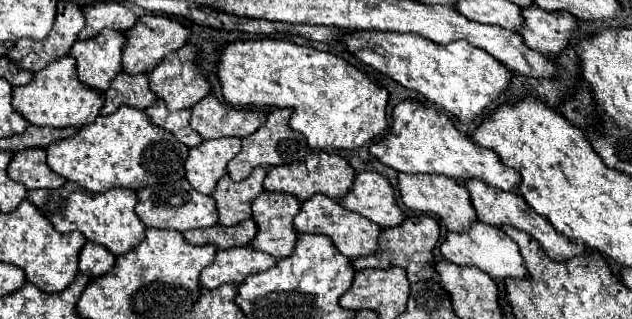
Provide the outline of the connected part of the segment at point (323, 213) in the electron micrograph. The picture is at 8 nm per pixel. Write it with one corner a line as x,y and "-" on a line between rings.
314,194
312,200
306,200
300,208
300,214
294,218
294,228
296,232
316,232
316,234
326,234
332,238
336,248
348,258
356,260
360,256
372,256
378,250
380,244
380,232
382,228
376,226
372,220
362,218
360,214
346,210
338,200
328,198
324,194

